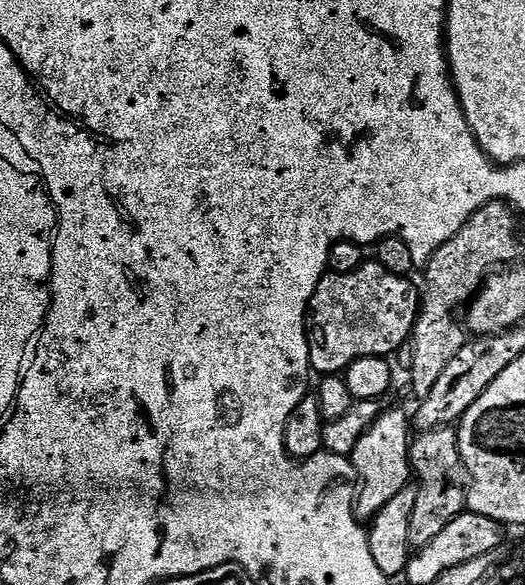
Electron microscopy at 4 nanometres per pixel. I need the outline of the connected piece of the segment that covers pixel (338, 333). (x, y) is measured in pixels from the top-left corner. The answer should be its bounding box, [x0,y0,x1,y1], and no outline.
[305,260,421,375]

